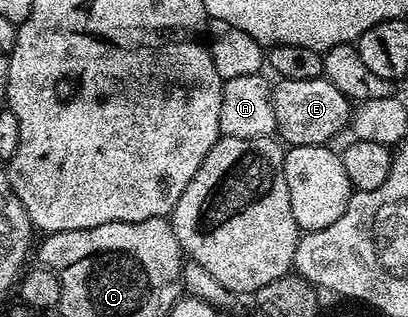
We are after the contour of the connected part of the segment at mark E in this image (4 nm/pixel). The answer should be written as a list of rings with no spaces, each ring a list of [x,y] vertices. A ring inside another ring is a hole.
[[[278,79],[272,85],[275,106],[276,135],[286,145],[298,148],[312,144],[328,145],[351,124],[351,101],[327,79],[295,82]]]

